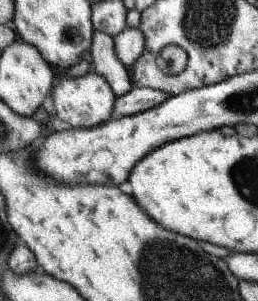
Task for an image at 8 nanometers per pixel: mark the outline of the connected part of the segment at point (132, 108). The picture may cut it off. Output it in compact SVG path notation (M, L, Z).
M134 87L116 97L111 110L112 118L133 115L144 112L153 106L163 103L168 98L167 94L162 91L152 90L148 87Z

